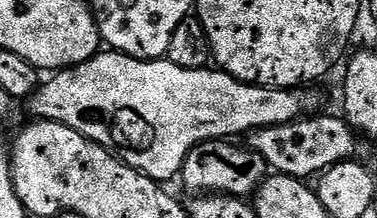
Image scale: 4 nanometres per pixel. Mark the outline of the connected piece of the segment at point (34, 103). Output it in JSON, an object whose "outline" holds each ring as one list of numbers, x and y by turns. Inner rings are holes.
{"outline":[[100,52,94,58,52,73,48,78,51,79,48,82,46,79,26,99,25,106,31,109,32,119,61,122,73,128,91,142,110,150,126,166,148,174,160,184,167,184,170,178,178,179,182,175,185,156,189,156,197,144,231,140,236,137,234,134,246,136,253,130,296,122,299,118,314,115,323,102,315,88,255,86,252,82,237,80,218,68,177,68,177,64,166,60,146,62,118,52]]}

